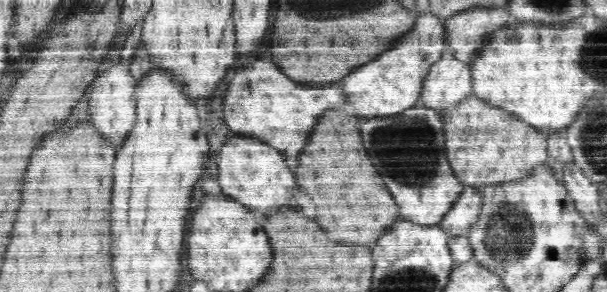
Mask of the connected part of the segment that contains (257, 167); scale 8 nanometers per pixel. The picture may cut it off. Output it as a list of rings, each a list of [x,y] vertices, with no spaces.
[[[234,137],[226,141],[226,145],[220,149],[220,175],[218,183],[224,187],[224,193],[238,199],[242,205],[254,207],[266,215],[274,213],[286,213],[286,209],[296,209],[298,211],[298,181],[290,167],[286,165],[286,159],[280,151],[276,151],[270,145],[264,145],[260,141],[252,139],[240,139]]]

